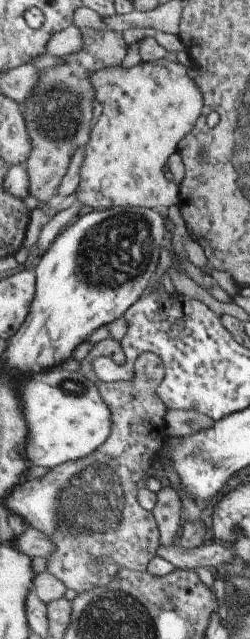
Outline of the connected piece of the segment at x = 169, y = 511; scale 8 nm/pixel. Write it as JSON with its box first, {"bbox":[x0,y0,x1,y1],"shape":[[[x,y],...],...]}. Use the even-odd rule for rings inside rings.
{"bbox":[151,471,182,547],"shape":[[[157,471],[155,477],[161,483],[162,488],[156,494],[156,502],[151,509],[154,516],[157,529],[159,545],[168,547],[172,543],[172,537],[176,535],[178,531],[178,525],[182,516],[182,508],[180,506],[180,499],[169,486],[168,479],[161,475],[161,472]]]}

